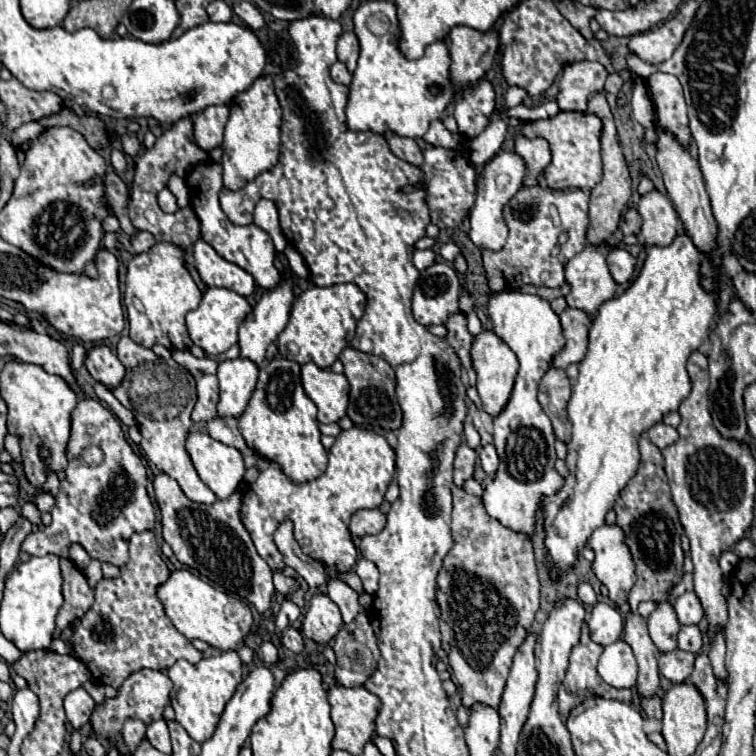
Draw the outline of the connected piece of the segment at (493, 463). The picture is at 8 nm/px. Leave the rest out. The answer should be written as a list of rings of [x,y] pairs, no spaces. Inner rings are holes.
[[[487,444],[483,448],[479,448],[479,458],[481,458],[481,466],[487,474],[495,474],[497,464],[499,464],[499,456],[497,450],[493,448],[493,444]]]

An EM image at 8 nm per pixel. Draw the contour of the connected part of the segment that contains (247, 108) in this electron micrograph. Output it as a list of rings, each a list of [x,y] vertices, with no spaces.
[[[259,76],[251,88],[239,92],[229,104],[231,116],[225,126],[223,142],[223,184],[229,190],[239,190],[247,182],[255,180],[265,170],[271,170],[279,158],[279,126],[281,126],[281,108],[273,92],[271,76]]]

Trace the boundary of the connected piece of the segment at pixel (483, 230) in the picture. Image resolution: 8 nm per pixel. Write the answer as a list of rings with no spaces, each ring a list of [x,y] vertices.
[[[501,152],[483,166],[477,180],[477,202],[469,214],[469,238],[479,250],[499,252],[505,246],[509,230],[503,220],[503,206],[519,192],[523,174],[525,164],[515,152]]]

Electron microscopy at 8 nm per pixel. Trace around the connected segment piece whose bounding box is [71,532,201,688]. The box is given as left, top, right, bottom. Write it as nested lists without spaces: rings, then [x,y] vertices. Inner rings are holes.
[[[153,532],[133,534],[129,542],[129,562],[115,580],[101,580],[95,588],[95,604],[73,628],[73,652],[91,670],[93,680],[121,688],[121,684],[141,668],[165,670],[179,658],[191,664],[201,660],[199,650],[173,626],[157,596],[157,588],[169,580],[169,568],[159,554]]]

